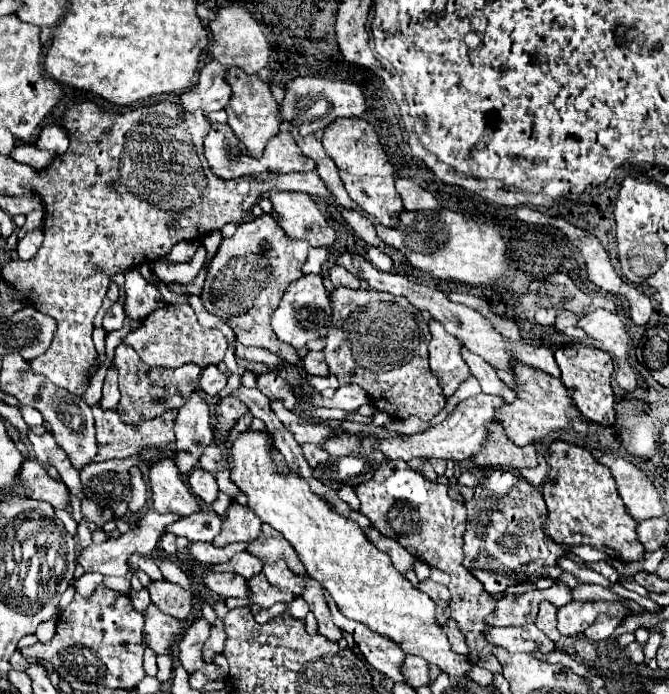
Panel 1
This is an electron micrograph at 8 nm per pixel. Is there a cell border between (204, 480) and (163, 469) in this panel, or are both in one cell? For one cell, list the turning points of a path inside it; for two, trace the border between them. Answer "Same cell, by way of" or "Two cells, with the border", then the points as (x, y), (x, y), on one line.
Two cells, with the border (185, 477), (186, 482), (188, 482), (189, 489), (193, 492), (193, 495), (195, 495), (195, 497), (198, 497), (198, 500), (200, 500), (202, 505)

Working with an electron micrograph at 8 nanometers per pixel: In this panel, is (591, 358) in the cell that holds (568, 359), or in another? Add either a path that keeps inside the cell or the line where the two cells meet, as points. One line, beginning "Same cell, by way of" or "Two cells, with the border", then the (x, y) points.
Same cell, by way of (580, 361)

